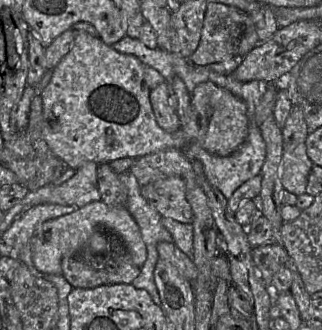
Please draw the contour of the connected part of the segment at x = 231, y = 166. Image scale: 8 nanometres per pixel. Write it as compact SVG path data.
M247 105L246 107L248 116L248 135L242 146L231 155L225 157L213 155L200 147L197 143L191 143L185 149L181 150L190 161L198 160L202 163L204 174L208 182L213 187L217 188L227 200L231 198L235 190L243 183L256 175L261 174L266 158L266 144L256 121L250 121L250 119L252 119L250 106Z

